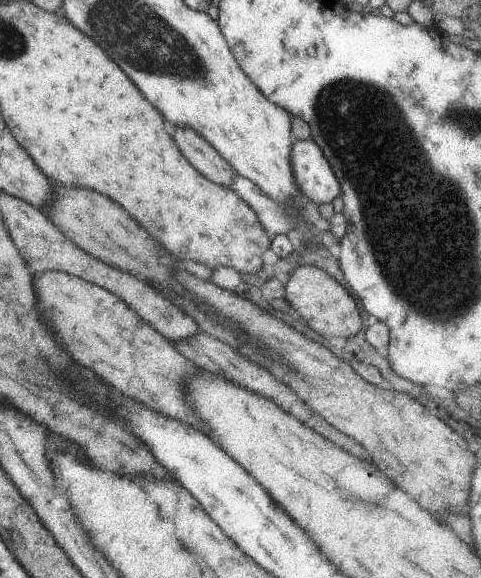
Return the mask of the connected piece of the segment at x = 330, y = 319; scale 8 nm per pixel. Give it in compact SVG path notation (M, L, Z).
M299 266L290 274L290 279L284 287L284 299L305 320L311 330L323 337L345 336L357 334L363 326L357 304L333 276L317 266Z

